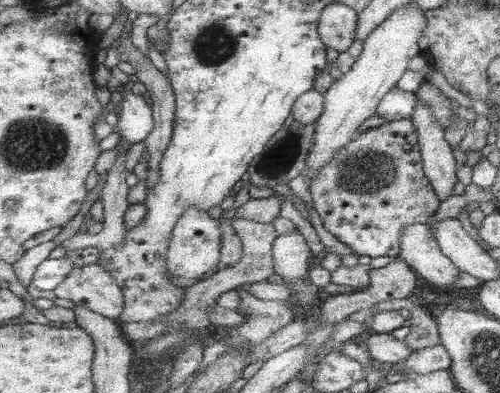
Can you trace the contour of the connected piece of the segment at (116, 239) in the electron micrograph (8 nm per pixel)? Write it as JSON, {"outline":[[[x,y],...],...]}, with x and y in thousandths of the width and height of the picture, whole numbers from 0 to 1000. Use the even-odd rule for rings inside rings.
{"outline":[[[254,384],[238,389],[228,420],[214,435],[214,461],[204,486],[208,578],[194,595],[160,595],[130,611],[124,626],[136,639],[194,628],[194,634],[226,634],[250,618],[256,578],[250,562],[254,532],[262,527],[256,501],[262,476],[254,471],[254,445],[264,435],[250,427]]]}

